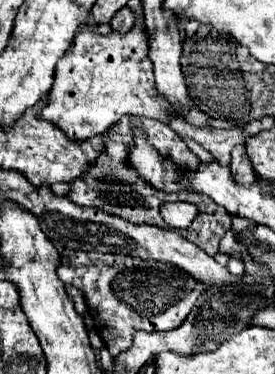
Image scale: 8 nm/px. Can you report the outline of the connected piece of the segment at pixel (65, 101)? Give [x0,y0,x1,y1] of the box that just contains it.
[41,17,231,139]

